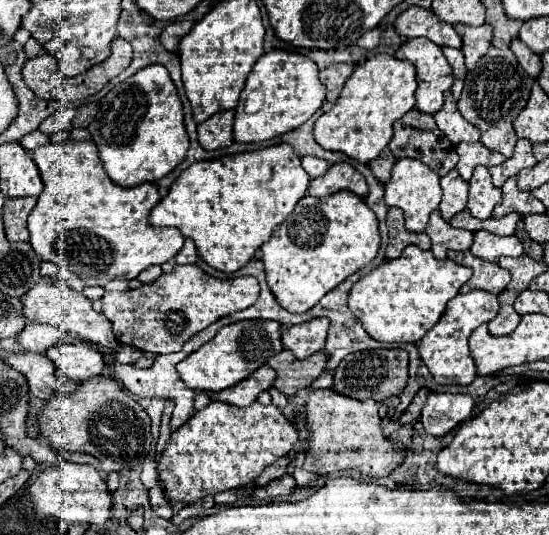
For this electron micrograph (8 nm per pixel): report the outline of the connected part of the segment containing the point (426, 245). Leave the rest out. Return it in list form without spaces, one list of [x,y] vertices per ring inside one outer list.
[[[389,208],[387,212],[387,228],[389,228],[389,246],[387,246],[387,258],[399,258],[405,246],[415,244],[423,250],[431,248],[431,240],[425,232],[415,234],[405,228],[403,212],[401,208]]]

